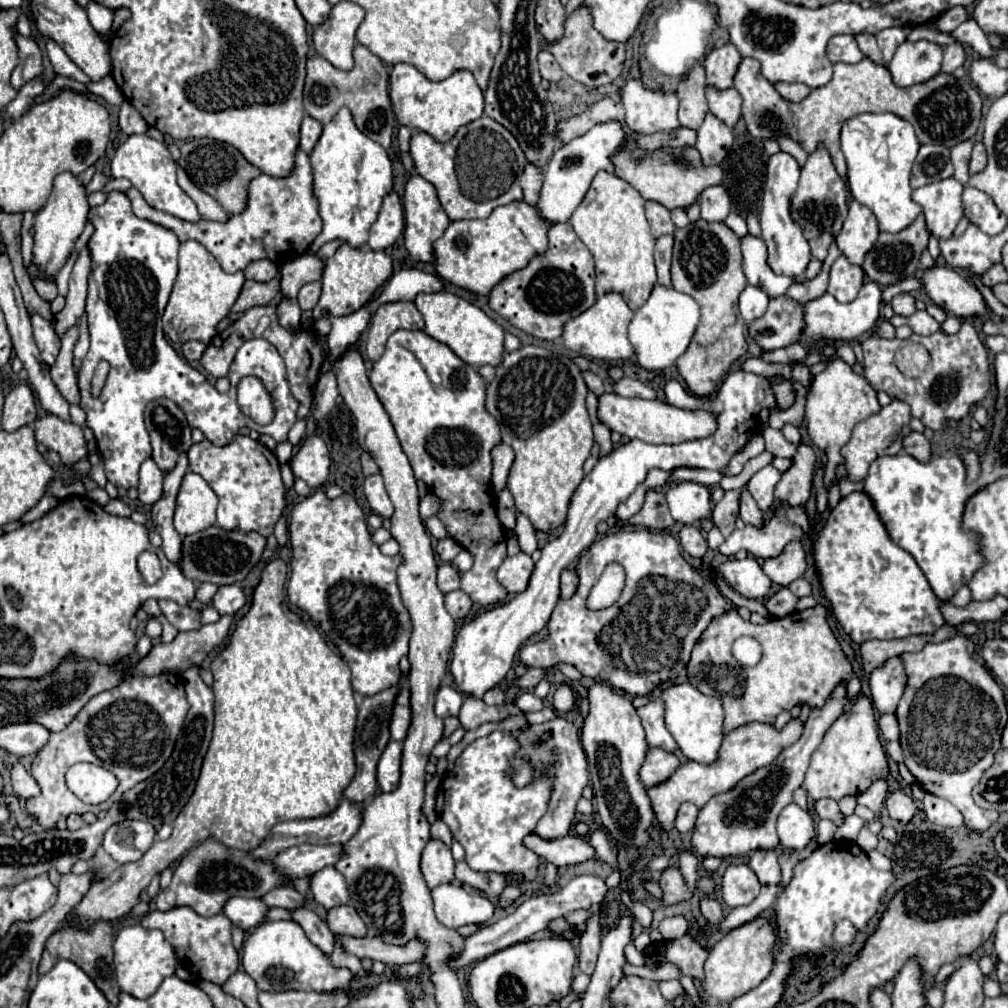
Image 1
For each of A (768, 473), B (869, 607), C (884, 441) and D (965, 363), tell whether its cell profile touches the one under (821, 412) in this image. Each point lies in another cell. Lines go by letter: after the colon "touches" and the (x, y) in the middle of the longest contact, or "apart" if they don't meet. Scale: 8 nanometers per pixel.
A: apart
B: touches (836, 506)
C: touches (852, 432)
D: touches (869, 383)

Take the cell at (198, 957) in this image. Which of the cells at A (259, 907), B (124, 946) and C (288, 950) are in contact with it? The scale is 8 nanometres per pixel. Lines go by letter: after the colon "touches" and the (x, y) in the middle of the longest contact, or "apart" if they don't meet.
A: touches (228, 918)
B: touches (164, 937)
C: touches (239, 960)

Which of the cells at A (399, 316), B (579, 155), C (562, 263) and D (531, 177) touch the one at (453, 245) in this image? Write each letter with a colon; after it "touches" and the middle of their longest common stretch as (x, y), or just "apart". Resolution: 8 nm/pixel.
A: apart
B: touches (541, 215)
C: touches (526, 264)
D: touches (528, 203)

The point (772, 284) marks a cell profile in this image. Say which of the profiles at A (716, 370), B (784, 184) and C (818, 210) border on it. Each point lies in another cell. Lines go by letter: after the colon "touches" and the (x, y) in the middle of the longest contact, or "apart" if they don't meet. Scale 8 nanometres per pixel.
A: touches (742, 262)
B: touches (770, 266)
C: apart

